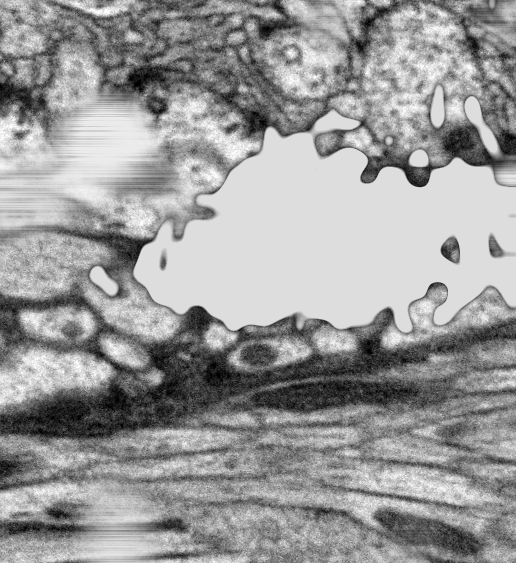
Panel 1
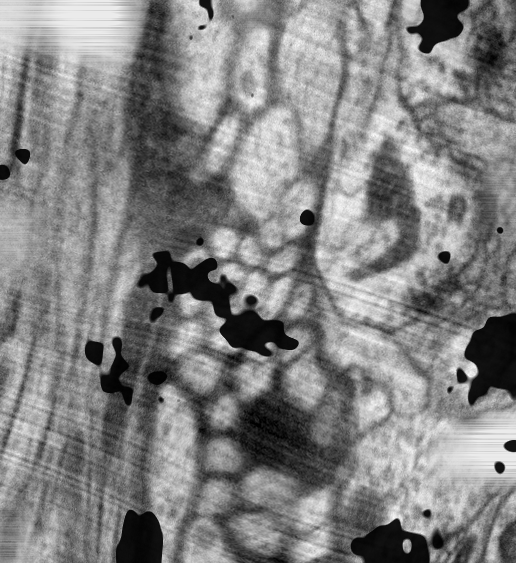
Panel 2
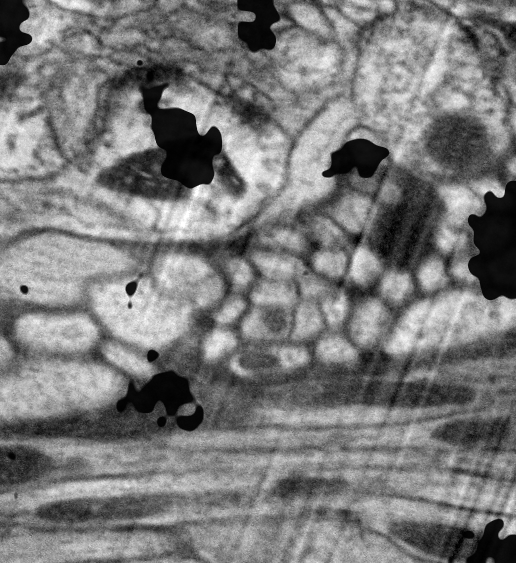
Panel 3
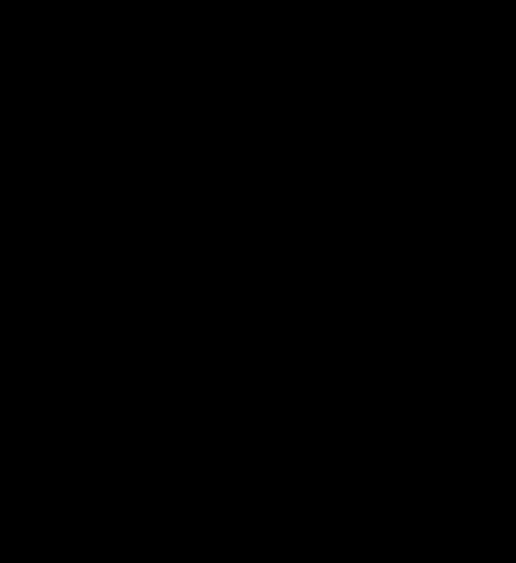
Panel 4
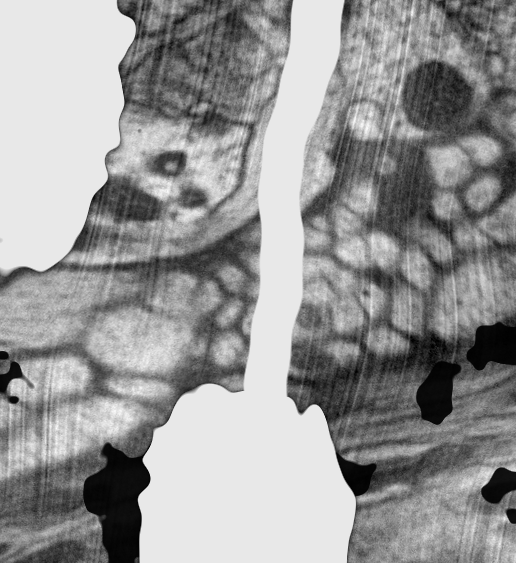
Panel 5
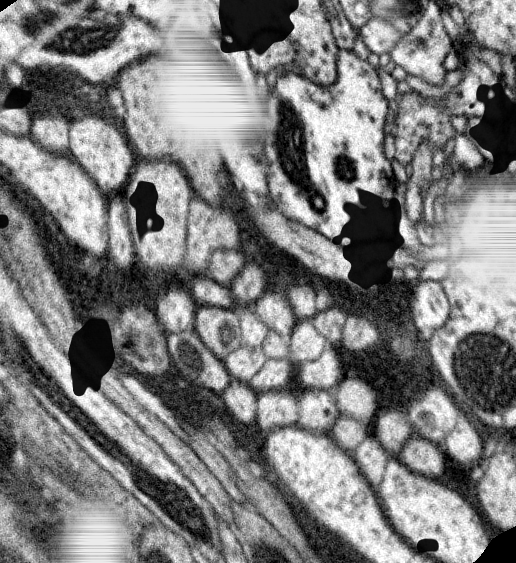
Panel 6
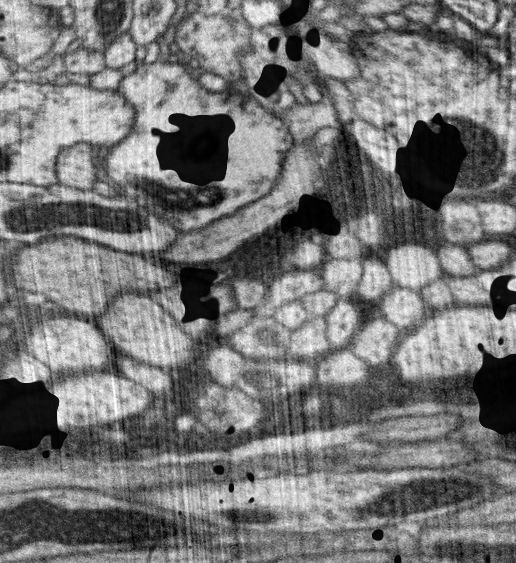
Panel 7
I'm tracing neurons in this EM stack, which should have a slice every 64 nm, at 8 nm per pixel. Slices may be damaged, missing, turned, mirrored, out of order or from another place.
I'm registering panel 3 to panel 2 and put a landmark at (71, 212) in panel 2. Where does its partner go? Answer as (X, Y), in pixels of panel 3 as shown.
(212, 468)

